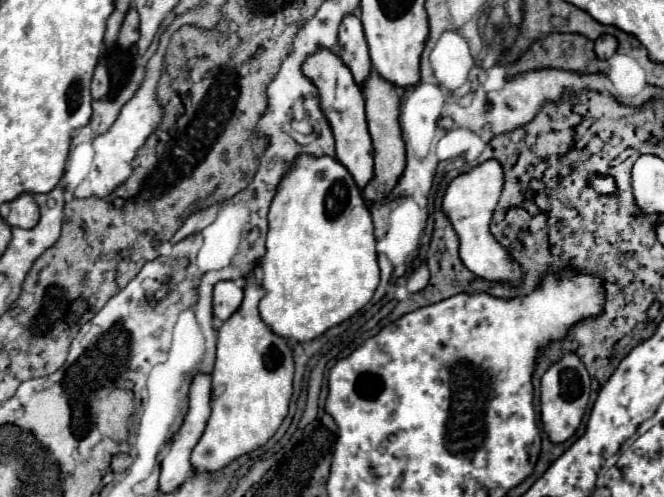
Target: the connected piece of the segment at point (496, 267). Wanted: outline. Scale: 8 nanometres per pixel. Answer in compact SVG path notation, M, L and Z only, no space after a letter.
M488 160L450 182L444 196L444 212L448 212L454 228L460 228L460 258L464 266L482 280L520 288L524 284L522 266L490 232L490 220L498 204L502 184L504 184L502 166L496 160Z

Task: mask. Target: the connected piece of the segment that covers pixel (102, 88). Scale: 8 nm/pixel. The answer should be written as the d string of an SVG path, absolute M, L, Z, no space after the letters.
M98 64L96 66L96 72L94 72L94 78L92 78L92 98L94 100L100 100L108 94L108 88L110 88L110 80L108 80L108 70L104 64Z

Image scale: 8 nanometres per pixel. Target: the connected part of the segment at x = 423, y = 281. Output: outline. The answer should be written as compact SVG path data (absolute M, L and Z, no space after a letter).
M422 264L420 268L416 268L416 270L408 276L406 288L408 288L410 294L416 294L416 292L424 290L426 284L428 284L428 268L426 268L426 264Z

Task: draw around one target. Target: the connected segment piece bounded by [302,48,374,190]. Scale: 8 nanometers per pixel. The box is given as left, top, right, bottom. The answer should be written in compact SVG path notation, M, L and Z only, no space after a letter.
M320 48L316 54L312 54L304 62L302 70L320 90L320 104L328 122L332 124L336 140L336 158L350 170L352 178L362 190L366 182L370 182L370 178L374 176L374 148L370 146L370 132L366 130L366 114L364 114L366 100L362 98L362 88L354 82L350 70L342 64L342 60L326 48Z

